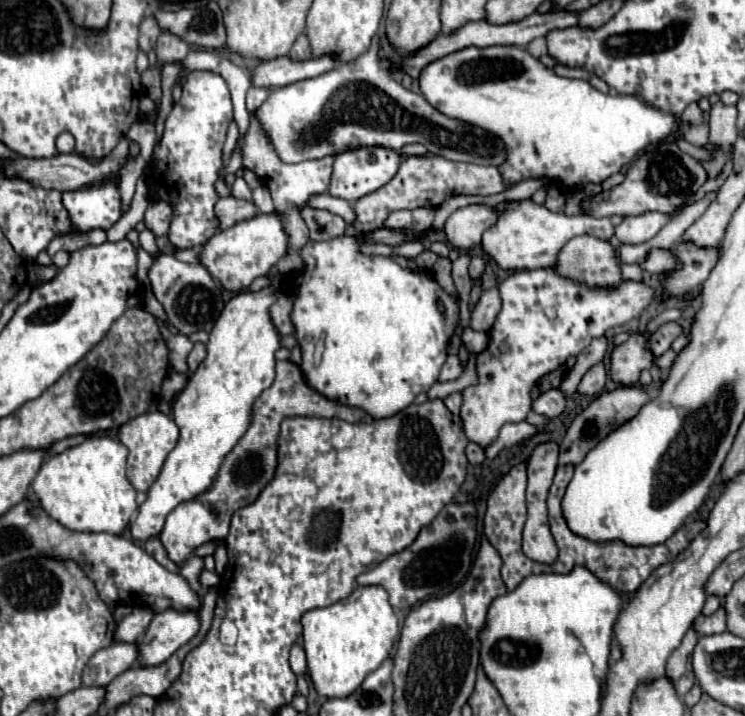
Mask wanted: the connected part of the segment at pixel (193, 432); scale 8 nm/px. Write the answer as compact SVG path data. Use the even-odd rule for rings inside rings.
M265 287L261 291L243 291L237 293L221 311L221 317L217 319L215 327L209 333L207 343L207 357L197 367L197 371L189 377L187 387L179 393L173 405L173 419L179 427L179 441L175 449L167 455L165 465L157 477L157 481L151 485L147 493L147 501L139 507L137 517L131 521L131 535L135 541L147 541L149 537L155 537L161 533L167 515L183 501L191 501L203 491L207 491L219 471L221 461L225 455L235 447L235 443L241 439L241 435L249 429L253 421L253 403L261 395L263 389L271 387L275 379L275 351L281 347L281 337L271 321L269 309L277 301L279 289Z

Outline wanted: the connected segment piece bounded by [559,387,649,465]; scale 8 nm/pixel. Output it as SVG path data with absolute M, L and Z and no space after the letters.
M617 387L613 391L605 391L599 397L595 397L595 401L583 409L571 423L571 427L567 429L563 441L561 441L561 453L559 453L559 465L567 465L567 463L581 463L585 459L585 455L599 443L603 441L611 431L615 431L615 427L621 427L623 421L633 419L639 409L643 407L643 403L649 401L649 395L643 389L637 387Z

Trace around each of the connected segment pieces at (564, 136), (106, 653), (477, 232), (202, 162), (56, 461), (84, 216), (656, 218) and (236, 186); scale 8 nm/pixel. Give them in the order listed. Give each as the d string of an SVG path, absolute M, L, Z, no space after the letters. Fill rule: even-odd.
M503 45L503 47L467 47L467 51L455 51L455 55L445 55L443 59L437 59L435 63L429 63L421 75L419 75L419 89L423 93L423 97L437 109L441 111L443 115L447 117L453 117L453 119L459 119L459 121L465 121L465 123L471 123L471 125L477 125L477 127L483 127L485 131L491 131L495 135L499 135L505 145L507 145L507 161L499 167L499 171L503 173L505 181L509 183L519 183L523 179L529 179L529 177L551 177L555 179L561 187L565 189L571 189L571 187L579 187L579 185L587 185L587 183L601 183L603 179L607 179L609 175L621 171L623 167L627 167L633 159L637 159L637 155L649 145L649 143L659 143L659 141L665 141L669 135L673 135L675 127L677 127L677 121L673 115L669 113L663 113L655 107L649 107L645 105L641 99L633 97L633 95L609 95L609 93L601 93L597 91L595 87L591 87L587 81L579 81L579 79L565 79L565 77L559 77L555 75L551 69L547 69L539 59L535 59L533 55L529 55L525 49L521 47L515 47L515 45Z
M113 643L107 649L97 651L83 671L85 687L103 687L111 683L119 673L133 667L139 659L137 643Z
M467 205L457 209L445 223L447 239L457 249L469 249L479 245L481 235L487 231L487 227L497 223L499 213L495 207L489 205Z
M189 71L183 83L183 95L173 105L173 111L169 113L167 123L165 123L161 145L157 145L153 153L153 161L157 167L157 183L159 183L157 199L175 201L175 215L171 219L169 239L177 249L199 249L207 241L207 237L211 237L217 231L219 223L213 215L213 207L219 197L213 185L219 177L219 169L223 163L221 153L223 153L227 125L231 119L233 119L233 105L231 105L227 81L219 73L213 73L213 71Z
M93 435L85 443L51 455L31 483L47 515L73 531L105 531L119 535L137 511L137 491L125 475L127 447L109 435Z
M103 181L83 191L67 191L63 193L63 205L79 233L109 229L123 215L115 181Z
M682 209L672 214L663 214L659 213L659 211L647 211L647 215L623 217L623 223L615 227L615 237L621 243L631 243L631 245L645 243L651 237L655 237L661 231L661 227L675 218Z
M237 177L237 179L235 179L235 183L231 185L231 195L233 195L235 199L247 199L247 201L251 201L251 189L249 189L249 185L245 183L243 177Z

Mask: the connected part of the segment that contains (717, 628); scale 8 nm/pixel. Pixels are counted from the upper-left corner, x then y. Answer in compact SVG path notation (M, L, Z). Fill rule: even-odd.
M719 607L713 615L699 615L699 617L691 623L691 629L697 631L699 635L713 635L713 633L723 633L723 631L727 631L723 607Z

